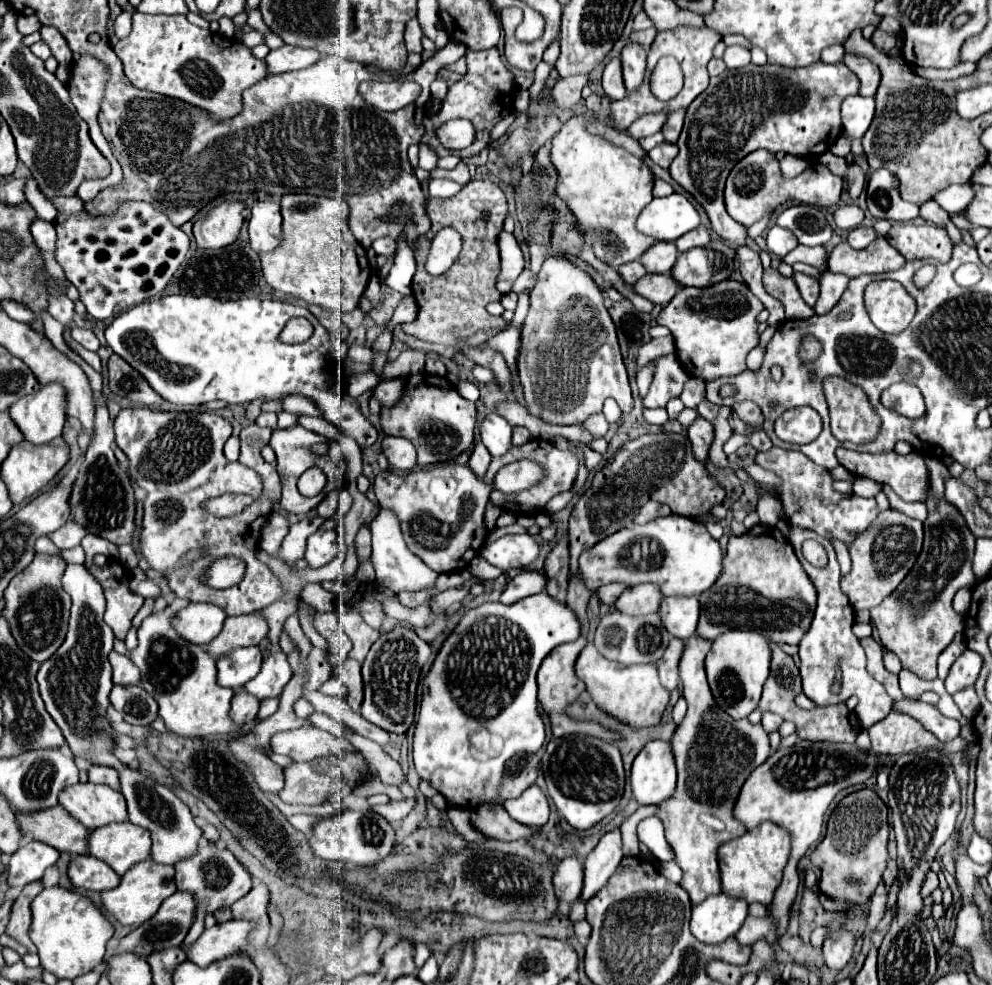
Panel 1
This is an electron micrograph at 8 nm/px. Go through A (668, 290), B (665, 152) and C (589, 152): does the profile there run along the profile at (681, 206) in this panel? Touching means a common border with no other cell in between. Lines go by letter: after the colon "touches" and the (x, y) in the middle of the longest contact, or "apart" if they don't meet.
A: apart
B: apart
C: touches (638, 218)

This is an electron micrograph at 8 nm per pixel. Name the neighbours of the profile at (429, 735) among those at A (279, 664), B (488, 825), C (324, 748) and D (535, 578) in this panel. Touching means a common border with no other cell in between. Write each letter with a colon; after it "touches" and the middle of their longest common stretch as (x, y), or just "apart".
A: apart
B: touches (484, 804)
C: apart
D: touches (520, 600)

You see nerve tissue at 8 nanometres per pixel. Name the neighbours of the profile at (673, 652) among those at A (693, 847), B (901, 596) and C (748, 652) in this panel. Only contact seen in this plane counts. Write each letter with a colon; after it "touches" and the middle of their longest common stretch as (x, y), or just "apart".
A: touches (678, 664)
B: apart
C: apart

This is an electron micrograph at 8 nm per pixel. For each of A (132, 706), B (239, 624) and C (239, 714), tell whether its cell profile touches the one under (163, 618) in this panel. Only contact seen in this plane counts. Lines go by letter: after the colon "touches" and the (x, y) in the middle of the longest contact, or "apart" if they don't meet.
A: touches (152, 697)
B: touches (209, 653)
C: touches (230, 712)

